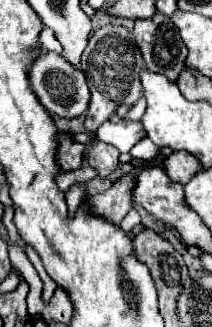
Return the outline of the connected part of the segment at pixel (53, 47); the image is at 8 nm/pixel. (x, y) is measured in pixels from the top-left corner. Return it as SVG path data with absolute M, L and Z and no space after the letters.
M47 27L41 31L41 43L43 43L43 47L45 49L49 49L49 51L55 51L55 53L63 53L63 47L61 47L61 43L55 39L55 35L53 35L53 31L49 31Z

